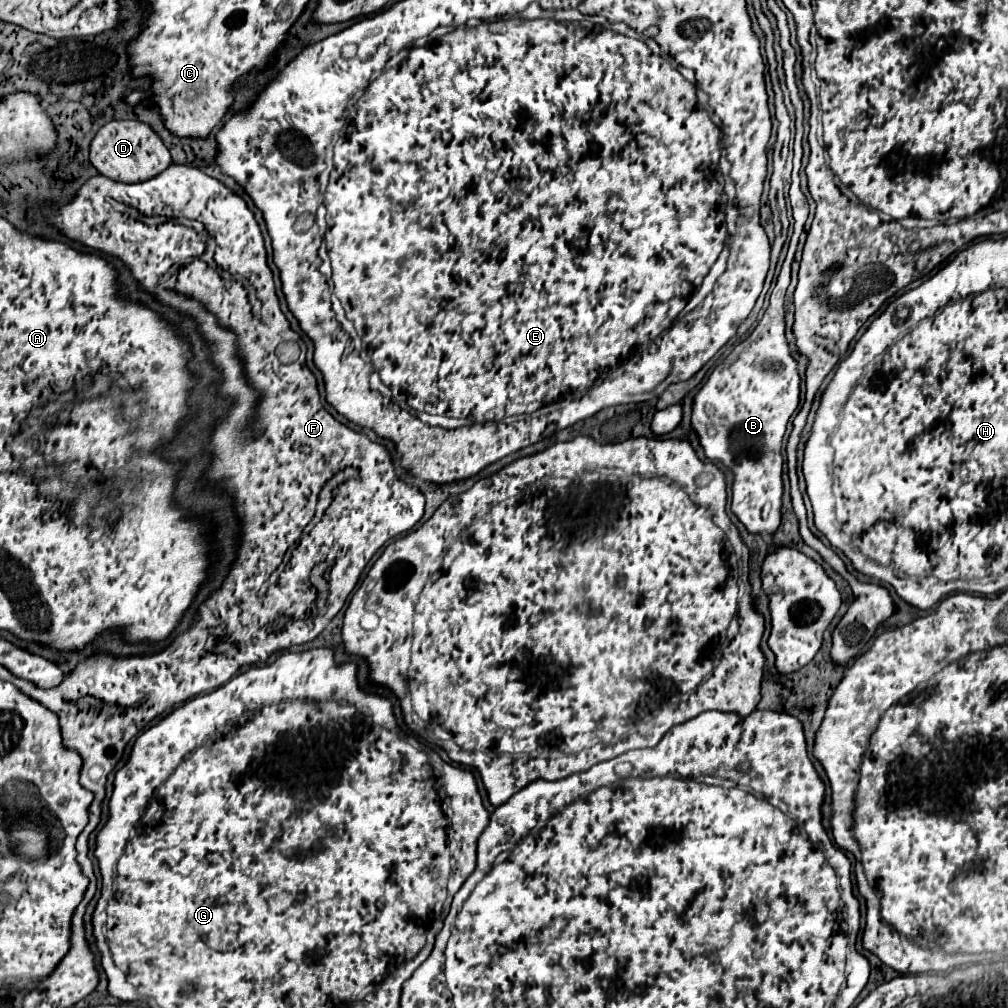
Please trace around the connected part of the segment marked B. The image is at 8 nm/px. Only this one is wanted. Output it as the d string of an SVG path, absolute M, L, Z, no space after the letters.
M793 234L785 264L771 292L771 302L761 322L747 340L711 372L705 386L693 402L691 424L699 434L707 458L719 458L733 470L733 504L731 510L753 534L772 535L781 524L781 440L791 414L799 404L797 362L789 354L783 322L783 298L791 278L791 262L799 236Z

